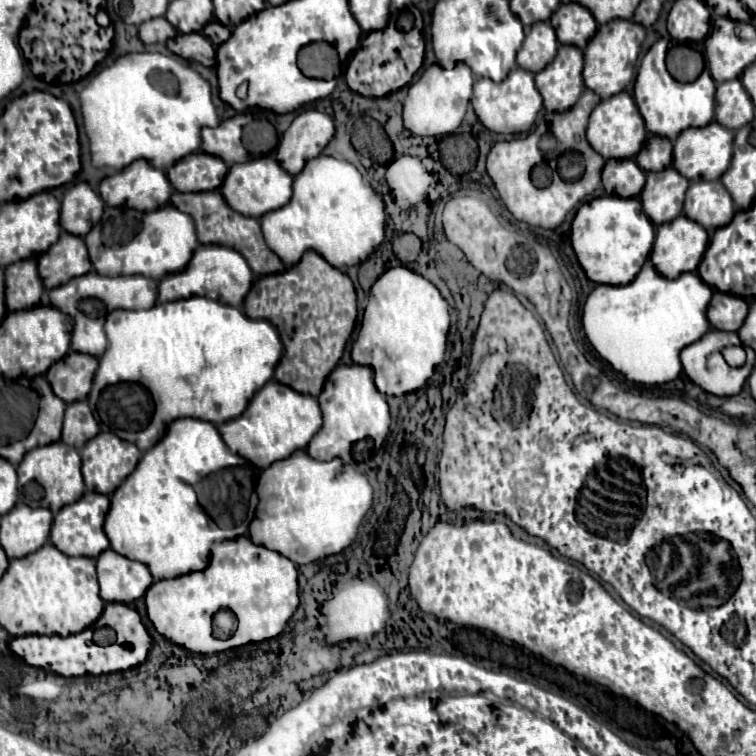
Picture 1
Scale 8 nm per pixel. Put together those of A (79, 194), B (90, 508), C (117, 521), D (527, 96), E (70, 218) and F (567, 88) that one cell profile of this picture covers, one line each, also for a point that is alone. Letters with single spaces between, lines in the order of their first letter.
A E
B
C
D
F

